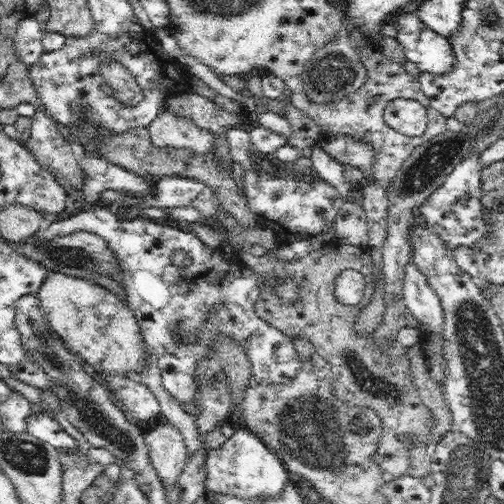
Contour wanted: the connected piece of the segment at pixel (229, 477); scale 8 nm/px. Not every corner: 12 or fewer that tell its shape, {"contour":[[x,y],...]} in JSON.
{"contour":[[247,426],[208,449],[205,486],[274,498],[286,466]]}

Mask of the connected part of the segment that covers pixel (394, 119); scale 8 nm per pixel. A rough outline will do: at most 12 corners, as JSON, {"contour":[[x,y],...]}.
{"contour":[[394,99],[383,119],[399,133],[427,130],[426,107]]}

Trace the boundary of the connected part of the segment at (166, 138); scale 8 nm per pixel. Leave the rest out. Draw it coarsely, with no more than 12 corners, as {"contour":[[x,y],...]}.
{"contour":[[171,109],[148,129],[154,146],[215,150],[214,135]]}

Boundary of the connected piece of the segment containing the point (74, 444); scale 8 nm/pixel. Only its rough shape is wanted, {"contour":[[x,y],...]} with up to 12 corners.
{"contour":[[30,412],[26,432],[59,450],[78,441],[46,413]]}

